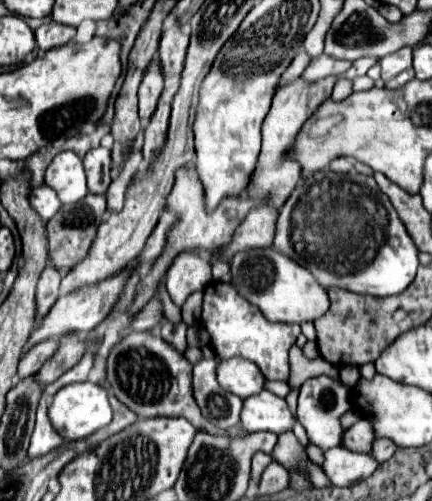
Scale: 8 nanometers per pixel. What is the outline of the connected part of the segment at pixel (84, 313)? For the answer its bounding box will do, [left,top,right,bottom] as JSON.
[25,266,131,350]

